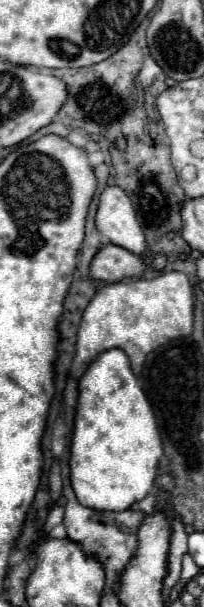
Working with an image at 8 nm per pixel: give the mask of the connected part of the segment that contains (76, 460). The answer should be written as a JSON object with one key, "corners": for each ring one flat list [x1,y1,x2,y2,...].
{"corners":[[113,348,111,352,103,352,95,364,89,364,85,374,79,378,79,398,75,408,75,426,71,440,71,486,81,504,99,510,125,510,133,502,143,500,151,488,161,462,161,436,157,428,155,414,151,404,137,384,135,374,131,372,131,362,125,352]]}

